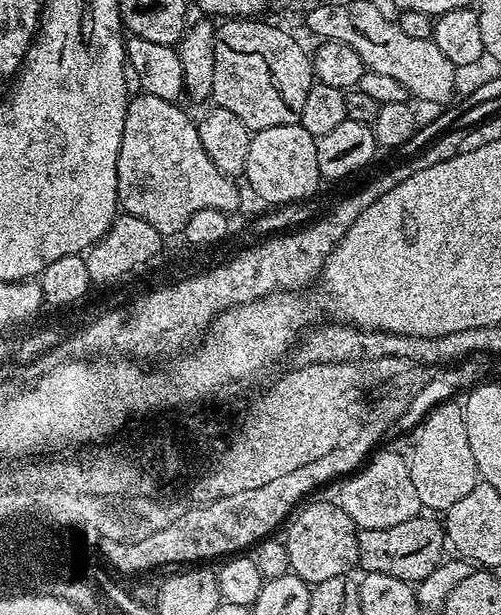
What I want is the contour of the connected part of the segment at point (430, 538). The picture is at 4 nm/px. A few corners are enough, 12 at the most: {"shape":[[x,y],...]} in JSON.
{"shape":[[442,524],[359,529],[363,573],[418,583],[443,560]]}

